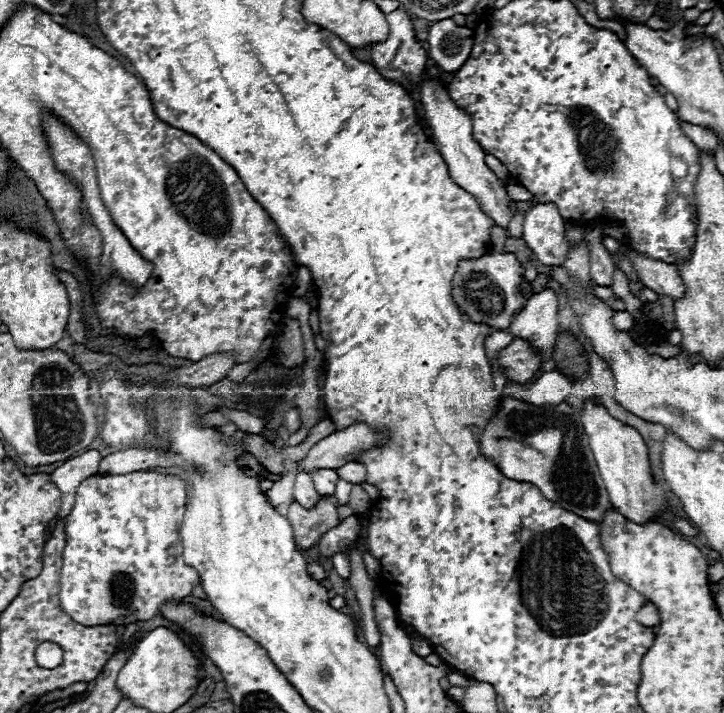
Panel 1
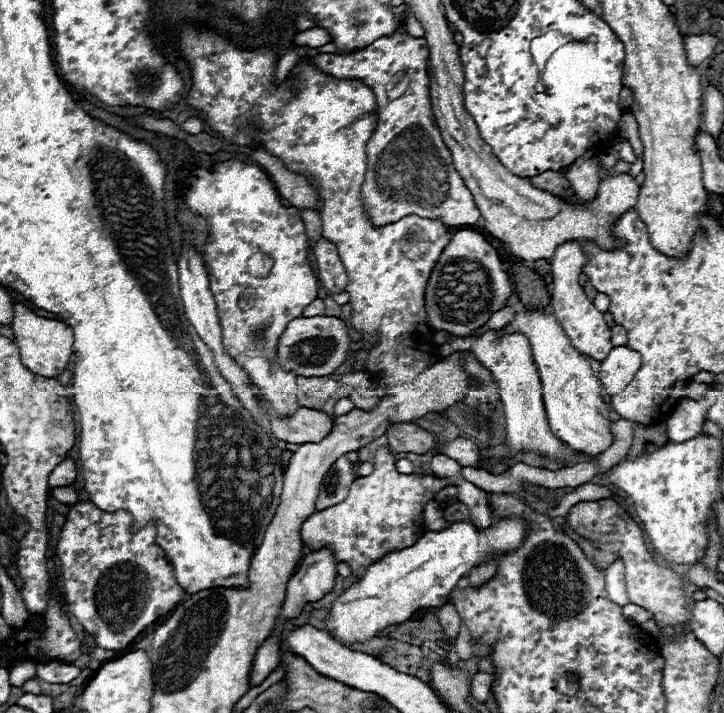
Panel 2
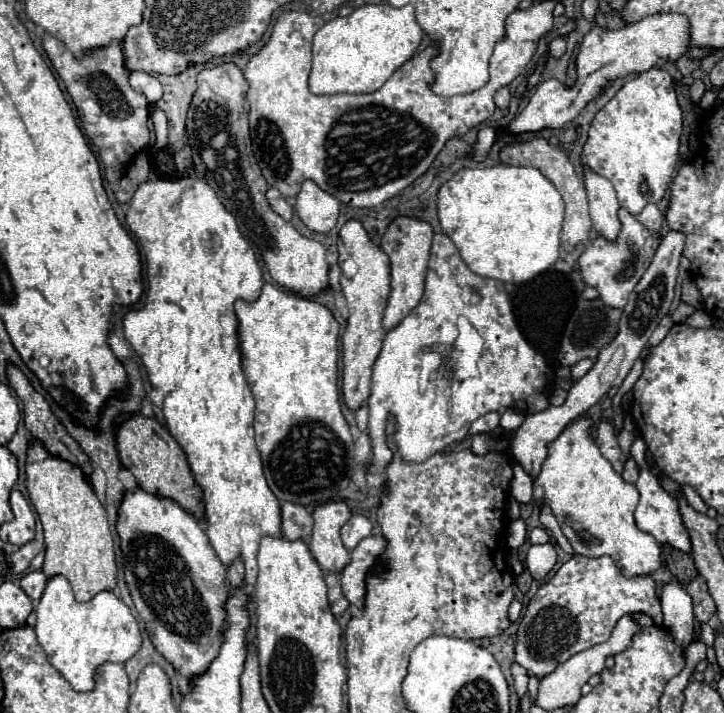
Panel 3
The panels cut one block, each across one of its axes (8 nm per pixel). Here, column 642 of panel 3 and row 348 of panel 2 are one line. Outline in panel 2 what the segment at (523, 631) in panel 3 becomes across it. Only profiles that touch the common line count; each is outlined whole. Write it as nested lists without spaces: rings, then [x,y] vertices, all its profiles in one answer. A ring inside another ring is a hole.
[[[564,242],[556,248],[554,256],[550,258],[552,266],[552,276],[554,276],[554,292],[552,292],[552,312],[558,320],[558,324],[564,328],[566,336],[574,344],[576,350],[580,350],[586,356],[592,356],[596,360],[604,360],[608,352],[614,348],[612,346],[612,332],[608,324],[604,322],[602,314],[594,308],[594,304],[586,298],[578,278],[582,274],[582,268],[586,266],[588,256],[580,248],[578,242]]]

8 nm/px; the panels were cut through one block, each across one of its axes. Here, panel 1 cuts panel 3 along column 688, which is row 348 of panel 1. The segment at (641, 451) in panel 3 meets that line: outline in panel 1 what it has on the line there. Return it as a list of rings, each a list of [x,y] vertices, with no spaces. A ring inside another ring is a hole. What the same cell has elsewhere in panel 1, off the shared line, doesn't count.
[[[546,288],[526,302],[508,332],[514,338],[528,340],[544,354],[544,360],[550,360],[558,328],[558,296],[552,288]]]

